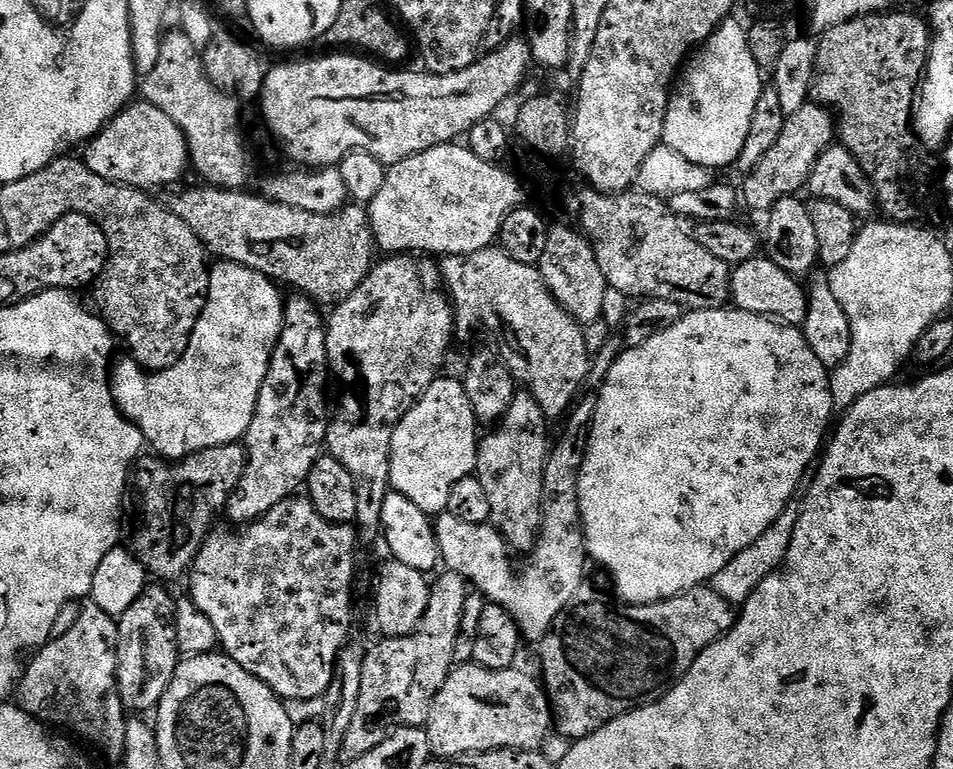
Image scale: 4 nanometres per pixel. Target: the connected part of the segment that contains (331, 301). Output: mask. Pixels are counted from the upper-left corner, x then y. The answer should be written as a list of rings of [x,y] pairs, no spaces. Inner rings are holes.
[[[215,186],[200,187],[204,188],[192,188],[189,192],[182,193],[173,204],[170,204],[170,210],[178,218],[182,218],[182,222],[186,222],[186,226],[190,226],[190,230],[194,230],[194,234],[200,239],[200,243],[204,245],[205,249],[207,249],[211,255],[213,252],[213,254],[216,255],[216,258],[219,258],[221,261],[230,264],[241,264],[250,270],[261,272],[263,276],[270,277],[277,285],[285,286],[284,284],[289,284],[290,287],[296,288],[292,290],[311,298],[320,306],[325,306],[324,304],[328,304],[327,306],[335,306],[339,304],[340,301],[345,300],[348,296],[354,294],[354,290],[358,290],[360,283],[367,278],[369,272],[371,272],[374,267],[372,255],[377,255],[378,249],[372,238],[372,224],[368,221],[367,207],[345,206],[333,215],[323,216],[319,210],[307,212],[301,208],[293,208],[291,204],[287,202],[277,202],[267,195],[265,195],[266,197],[251,196],[251,191],[248,190],[225,190]]]

